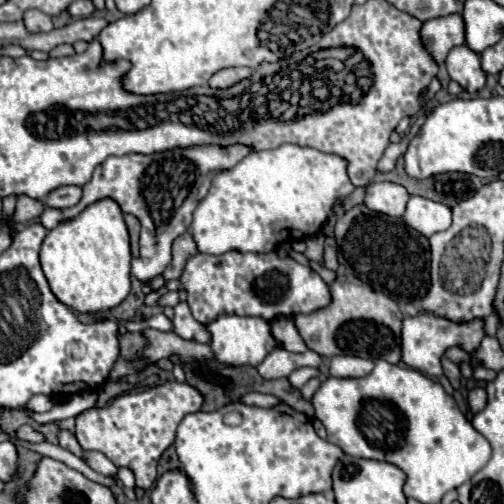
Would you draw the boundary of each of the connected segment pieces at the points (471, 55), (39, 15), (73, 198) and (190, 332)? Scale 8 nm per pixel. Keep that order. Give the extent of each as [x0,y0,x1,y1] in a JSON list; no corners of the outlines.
[[446,44,486,92],[24,10,54,32],[44,186,82,208],[174,302,210,342]]

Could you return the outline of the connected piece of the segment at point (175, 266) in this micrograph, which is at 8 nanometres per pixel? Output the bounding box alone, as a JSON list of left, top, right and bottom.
[164,232,196,280]

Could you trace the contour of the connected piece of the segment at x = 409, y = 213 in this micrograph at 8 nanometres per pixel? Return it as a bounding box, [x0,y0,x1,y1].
[404,196,452,236]

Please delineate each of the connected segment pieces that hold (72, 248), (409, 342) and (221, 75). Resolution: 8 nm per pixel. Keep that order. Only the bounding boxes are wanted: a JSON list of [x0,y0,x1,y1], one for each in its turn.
[[40,200,130,314],[402,312,486,378],[208,68,252,88]]

